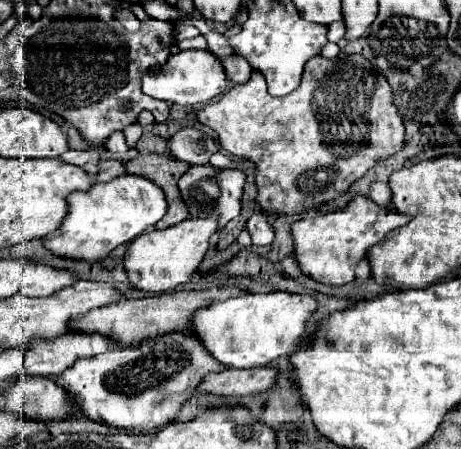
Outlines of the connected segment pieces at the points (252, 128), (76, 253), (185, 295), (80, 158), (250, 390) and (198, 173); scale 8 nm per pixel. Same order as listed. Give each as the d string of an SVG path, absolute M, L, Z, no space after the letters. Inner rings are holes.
M361 54L311 58L305 66L301 86L283 98L271 96L265 78L259 70L253 70L247 84L227 90L219 100L199 110L197 118L219 134L219 142L229 154L257 164L257 202L267 214L301 214L335 200L369 168L401 152L405 146L405 126L393 104L393 90L387 78ZM361 122L367 122L369 134L361 134Z
M133 174L113 178L111 182L97 182L85 192L75 190L69 194L67 202L67 218L53 236L45 238L45 246L57 256L81 258L87 262L103 260L119 244L131 242L143 232L153 230L167 212L167 198L163 190L155 186L155 182Z
M219 286L219 288L207 288L207 290L185 290L185 292L171 292L171 294L161 294L161 296L151 296L151 298L131 298L131 300L121 300L111 306L95 308L89 314L71 320L71 330L77 332L99 332L109 338L115 338L123 344L135 344L145 338L153 336L163 336L167 332L185 332L191 328L191 318L195 316L197 310L211 306L211 302L217 300L227 300L233 296L241 294L251 294L249 290L243 290L241 286Z
M89 148L89 150L67 150L63 156L61 156L63 162L69 162L69 164L75 164L79 168L83 168L87 174L95 176L99 172L99 152Z
M249 368L249 370L223 370L207 374L201 382L201 390L217 396L249 396L269 390L279 376L277 368Z
M191 166L179 180L179 190L189 206L189 212L193 218L207 218L217 216L219 218L219 230L233 218L241 214L241 198L243 198L243 186L247 182L247 176L243 170L217 170L211 166Z

